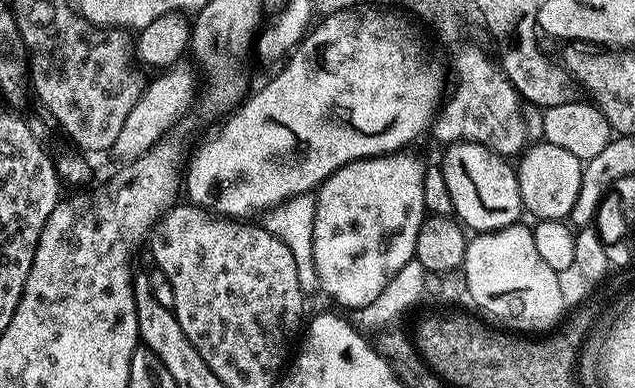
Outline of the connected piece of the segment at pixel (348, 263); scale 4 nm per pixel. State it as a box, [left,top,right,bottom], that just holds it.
[313,151,427,309]

